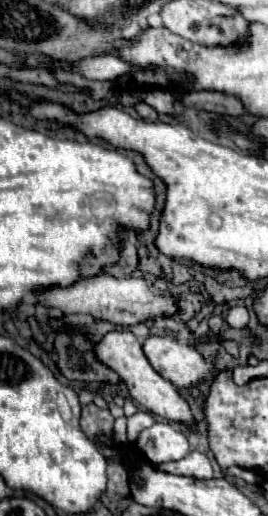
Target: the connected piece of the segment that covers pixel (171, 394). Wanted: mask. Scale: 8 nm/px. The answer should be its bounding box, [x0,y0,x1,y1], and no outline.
[96,330,194,426]

